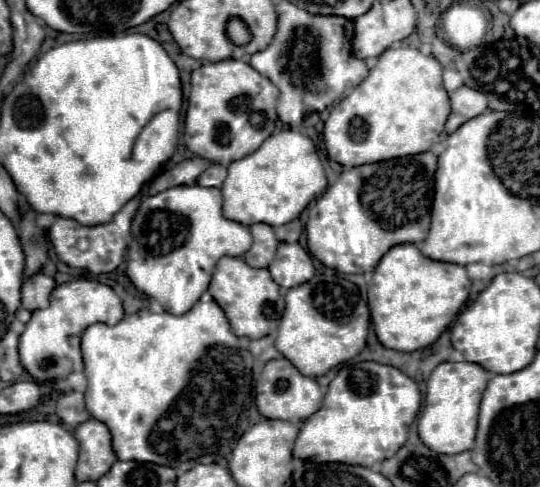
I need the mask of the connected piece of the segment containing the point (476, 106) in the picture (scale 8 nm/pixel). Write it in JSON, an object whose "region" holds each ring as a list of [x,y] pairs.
{"region":[[[467,85],[459,87],[457,91],[451,93],[451,115],[445,125],[445,133],[453,133],[459,125],[481,115],[483,111],[487,111],[485,95],[481,95],[481,91],[471,89]]]}

